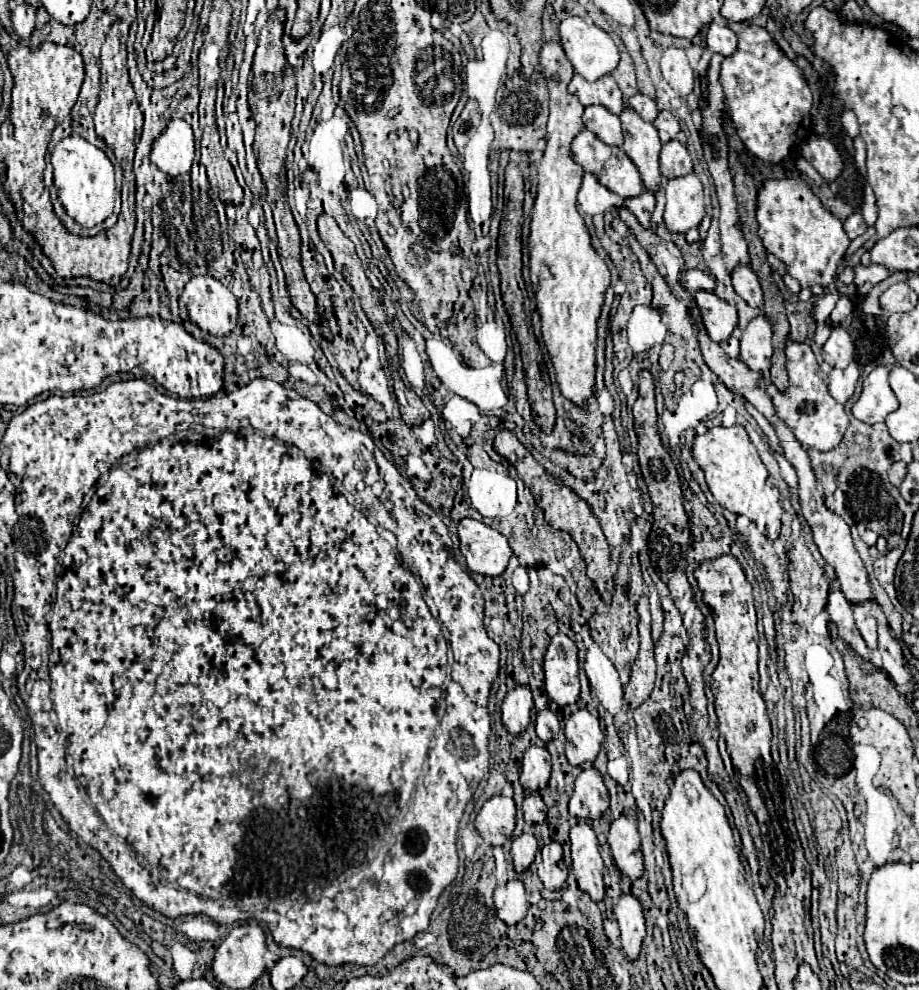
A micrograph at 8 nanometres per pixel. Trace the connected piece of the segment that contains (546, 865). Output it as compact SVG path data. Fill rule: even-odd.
M552 840L542 848L542 864L538 868L538 876L548 890L558 890L566 882L568 868L562 860L562 846L558 842Z

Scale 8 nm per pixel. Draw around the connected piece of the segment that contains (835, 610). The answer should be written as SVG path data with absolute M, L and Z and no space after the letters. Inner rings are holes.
M832 588L828 592L828 616L830 620L838 626L838 634L854 648L856 654L860 654L864 660L870 660L870 652L854 624L854 616L852 616L852 606L848 604L848 600L844 600L844 594L838 588Z

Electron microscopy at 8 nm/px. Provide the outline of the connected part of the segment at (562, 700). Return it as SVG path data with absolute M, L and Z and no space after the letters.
M556 634L544 656L546 692L560 706L578 700L578 650L566 634Z

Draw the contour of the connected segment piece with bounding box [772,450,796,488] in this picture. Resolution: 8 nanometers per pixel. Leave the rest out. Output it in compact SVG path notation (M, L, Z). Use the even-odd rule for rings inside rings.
M772 450L772 454L774 454L774 458L776 458L776 460L778 460L778 464L780 464L782 478L788 482L788 486L790 486L790 488L796 488L796 470L786 462L786 458L784 458L780 452L774 452L774 450Z

